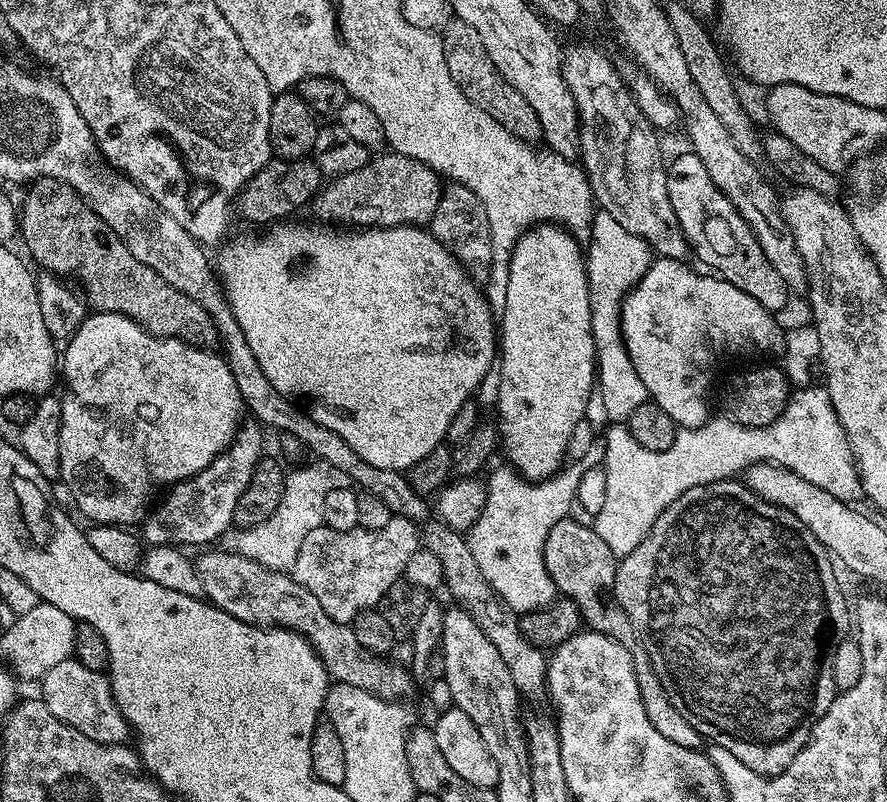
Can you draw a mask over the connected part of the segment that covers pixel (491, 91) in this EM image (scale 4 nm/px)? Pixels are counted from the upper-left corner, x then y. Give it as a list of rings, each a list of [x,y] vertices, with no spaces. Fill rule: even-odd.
[[[452,18],[442,30],[442,39],[446,70],[450,70],[450,78],[454,78],[458,90],[462,90],[462,94],[466,94],[468,101],[478,106],[478,110],[490,114],[494,122],[510,130],[510,134],[514,134],[525,144],[535,145],[542,137],[538,116],[531,109],[530,102],[526,102],[526,98],[522,98],[522,94],[518,94],[514,86],[510,86],[500,77],[494,62],[490,62],[486,54],[486,46],[482,46],[482,38],[478,38],[478,30],[474,30],[474,26],[466,26],[466,22]]]

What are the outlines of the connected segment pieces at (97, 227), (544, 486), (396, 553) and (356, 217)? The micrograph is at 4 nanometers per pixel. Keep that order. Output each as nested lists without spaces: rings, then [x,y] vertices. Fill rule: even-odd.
[[[54,178],[31,181],[24,208],[18,212],[18,232],[28,252],[45,273],[71,278],[82,289],[89,309],[130,318],[151,336],[182,340],[186,344],[212,346],[218,340],[216,325],[197,300],[174,290],[162,274],[142,266],[110,230],[110,226],[66,182]]]
[[[580,462],[569,463],[545,480],[526,480],[515,468],[503,467],[493,467],[487,473],[488,497],[482,506],[482,514],[478,514],[474,526],[468,529],[466,539],[474,554],[474,562],[478,562],[478,570],[482,570],[482,575],[486,577],[486,582],[490,582],[494,591],[518,614],[537,612],[539,608],[548,607],[558,596],[544,561],[546,534],[554,527],[554,522],[565,519],[571,513],[568,511],[574,508],[578,482],[582,478],[585,465]]]
[[[393,516],[385,528],[373,532],[361,527],[339,531],[321,526],[306,534],[290,575],[318,598],[322,610],[334,622],[351,625],[358,614],[379,605],[390,586],[402,579],[406,562],[421,546],[422,532],[417,521],[404,516]]]
[[[388,150],[373,155],[362,170],[335,177],[329,183],[332,185],[315,197],[314,209],[320,220],[337,220],[340,223],[337,225],[355,226],[360,230],[424,226],[438,210],[442,191],[440,180],[441,177],[430,165]]]

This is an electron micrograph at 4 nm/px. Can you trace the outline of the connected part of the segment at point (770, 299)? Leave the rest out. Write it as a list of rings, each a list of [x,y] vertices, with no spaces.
[[[684,150],[681,156],[671,157],[666,171],[666,194],[670,194],[670,206],[674,206],[674,214],[678,218],[678,226],[682,226],[684,237],[688,239],[688,247],[721,280],[730,282],[754,298],[764,309],[773,314],[788,304],[790,293],[786,282],[778,275],[778,270],[766,262],[766,254],[762,254],[762,246],[758,246],[758,238],[746,226],[746,222],[734,210],[734,206],[710,182],[710,174],[706,174],[706,166],[702,166],[702,158],[692,151]]]

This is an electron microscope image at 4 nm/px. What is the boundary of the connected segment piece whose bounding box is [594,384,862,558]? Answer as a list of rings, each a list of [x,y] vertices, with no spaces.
[[[811,384],[795,389],[788,398],[783,414],[775,419],[769,426],[746,427],[736,423],[727,416],[711,417],[709,422],[697,428],[680,428],[677,431],[672,445],[661,452],[651,452],[642,447],[636,439],[628,432],[627,427],[612,426],[608,437],[603,437],[604,461],[602,467],[606,474],[606,502],[602,502],[602,510],[594,518],[594,527],[598,538],[610,546],[610,550],[618,558],[630,554],[630,550],[638,547],[638,542],[646,538],[646,534],[654,526],[654,522],[686,490],[694,490],[694,486],[706,486],[719,480],[727,480],[733,475],[732,472],[732,444],[728,440],[712,440],[712,427],[728,428],[732,436],[760,436],[760,452],[748,452],[744,456],[743,465],[748,467],[756,463],[772,463],[780,468],[791,470],[804,480],[833,494],[844,503],[851,503],[861,497],[860,476],[857,474],[856,463],[853,452],[850,450],[849,440],[834,414],[833,404],[827,388],[820,384]]]

